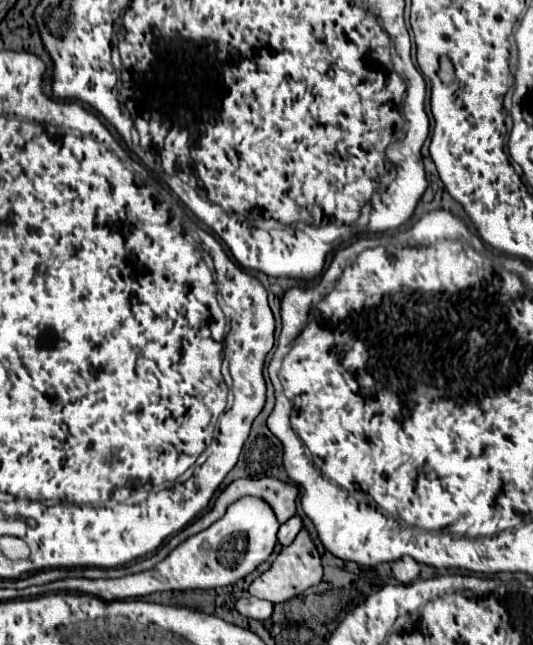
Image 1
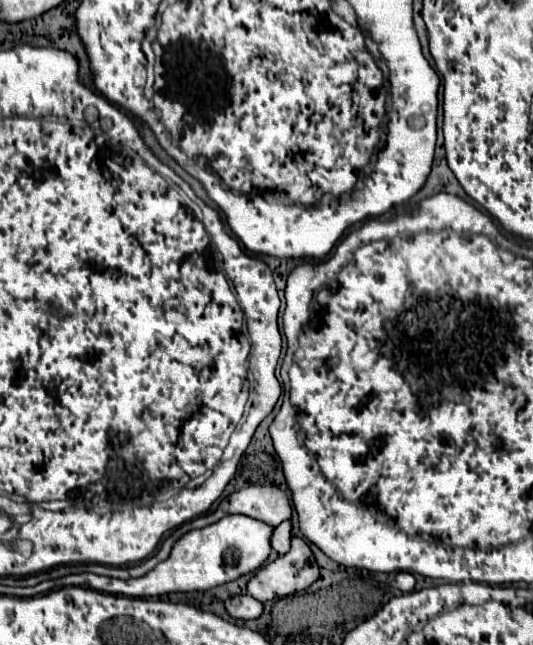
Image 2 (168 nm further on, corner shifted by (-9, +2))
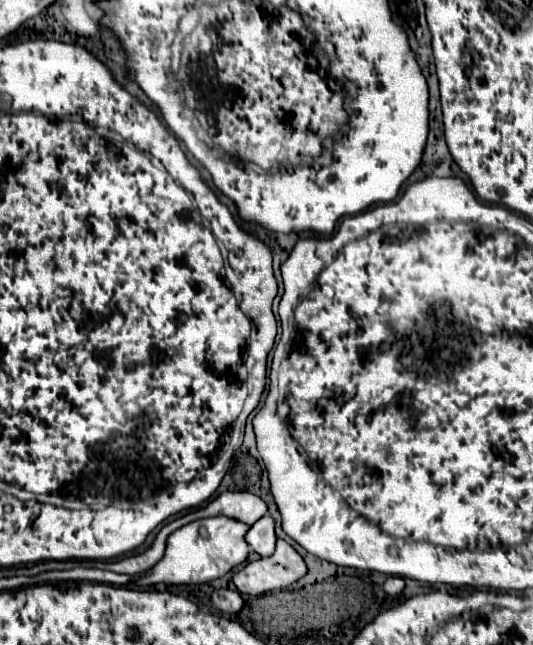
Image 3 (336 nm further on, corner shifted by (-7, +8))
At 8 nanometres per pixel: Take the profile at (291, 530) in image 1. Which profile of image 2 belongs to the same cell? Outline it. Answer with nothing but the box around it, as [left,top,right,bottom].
[270,521,290,555]

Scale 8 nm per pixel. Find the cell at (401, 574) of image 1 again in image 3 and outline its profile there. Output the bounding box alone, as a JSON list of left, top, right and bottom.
[384,577,404,595]

